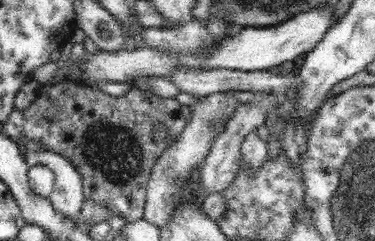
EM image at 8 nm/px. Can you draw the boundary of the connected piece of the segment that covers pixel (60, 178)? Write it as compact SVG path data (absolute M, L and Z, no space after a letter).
M44 150L38 154L25 154L27 164L43 162L54 173L54 189L50 198L57 210L77 219L85 201L85 184L79 168L63 154Z

